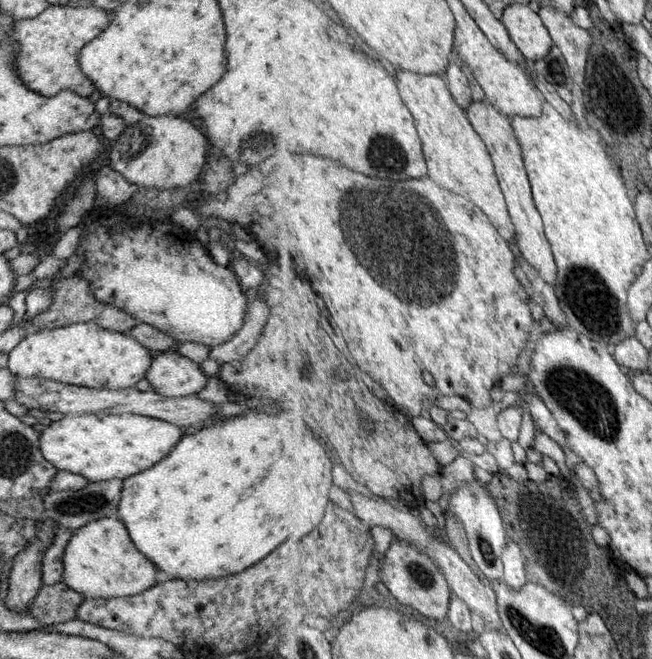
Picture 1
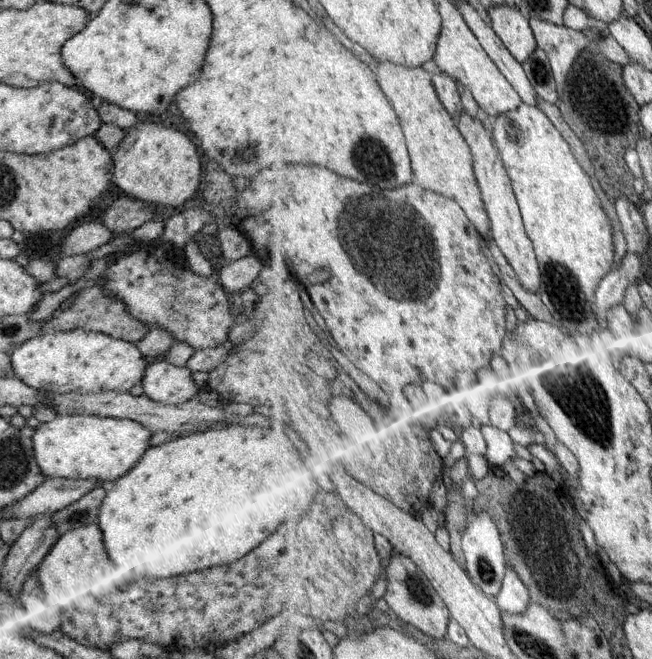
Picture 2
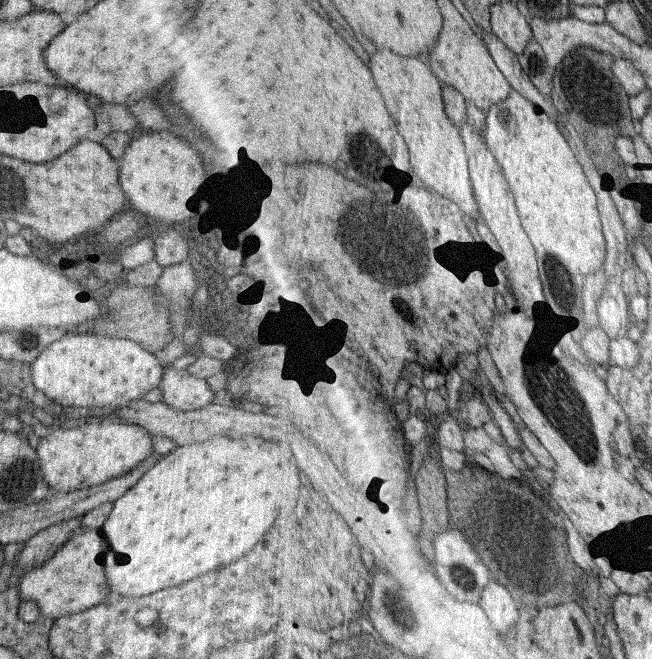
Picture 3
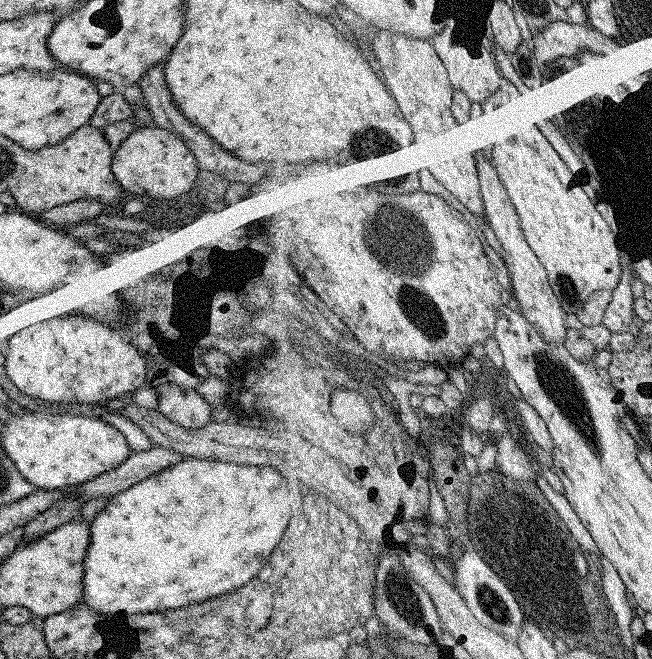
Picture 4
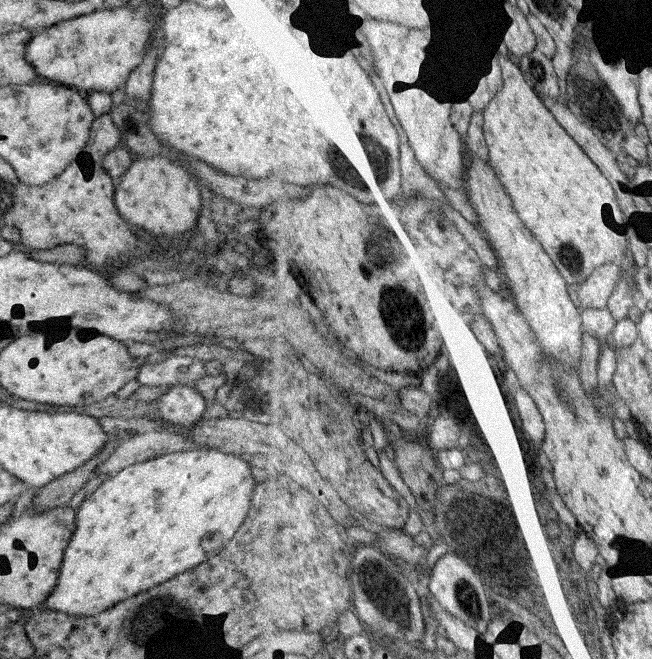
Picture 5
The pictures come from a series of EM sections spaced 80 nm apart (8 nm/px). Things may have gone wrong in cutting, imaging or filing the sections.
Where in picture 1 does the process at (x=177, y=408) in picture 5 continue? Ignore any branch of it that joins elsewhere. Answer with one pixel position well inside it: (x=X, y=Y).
(x=173, y=375)

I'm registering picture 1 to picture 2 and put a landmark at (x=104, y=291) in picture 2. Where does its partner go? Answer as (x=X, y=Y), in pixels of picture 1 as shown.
(x=102, y=283)

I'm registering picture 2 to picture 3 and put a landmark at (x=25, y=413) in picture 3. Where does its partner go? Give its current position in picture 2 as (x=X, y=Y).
(x=2, y=399)

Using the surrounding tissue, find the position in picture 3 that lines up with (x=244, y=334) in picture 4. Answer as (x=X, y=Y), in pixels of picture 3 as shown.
(x=248, y=337)

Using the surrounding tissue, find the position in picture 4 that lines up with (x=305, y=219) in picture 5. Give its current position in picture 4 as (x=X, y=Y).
(x=309, y=216)

